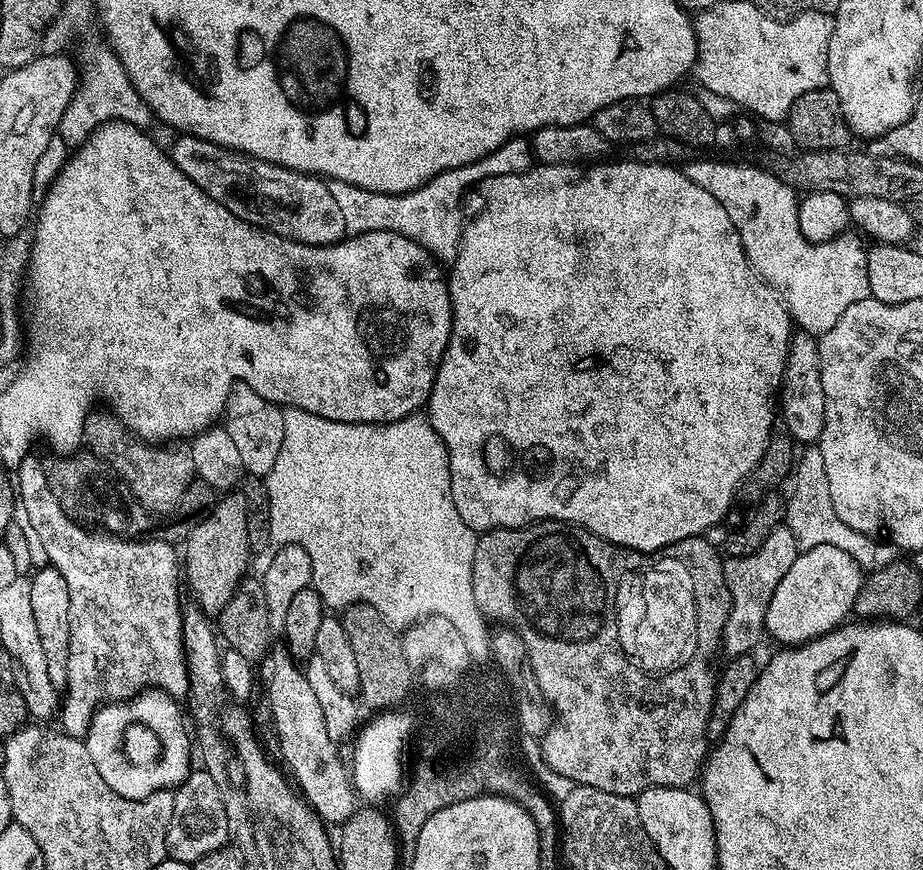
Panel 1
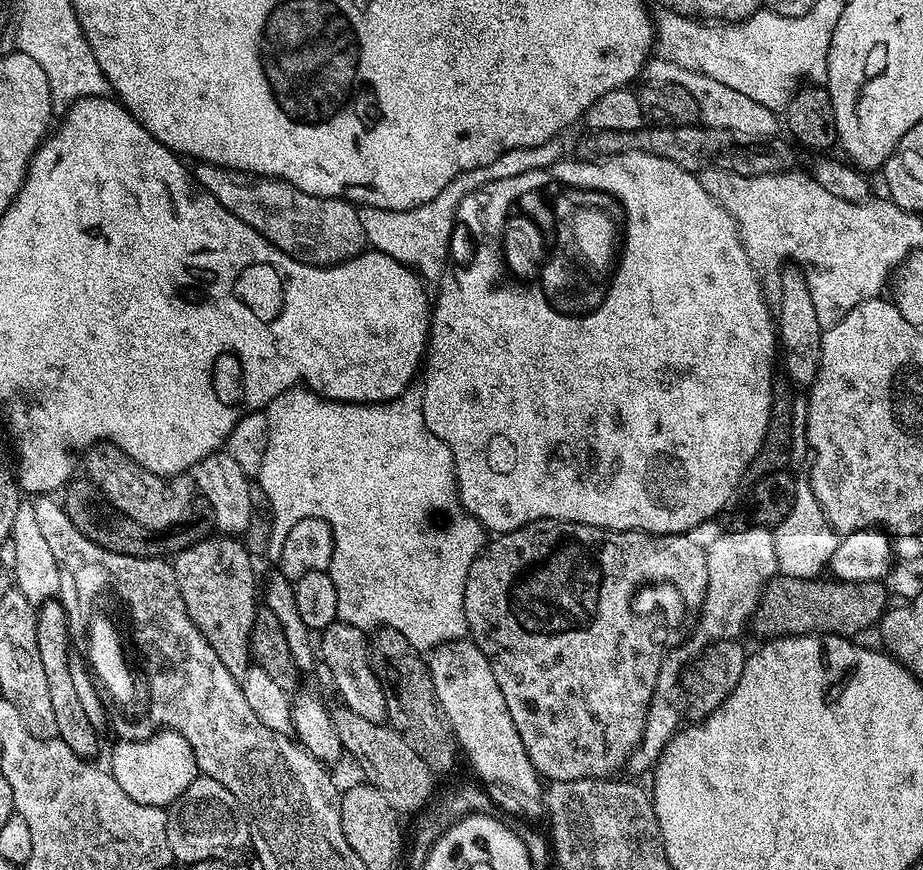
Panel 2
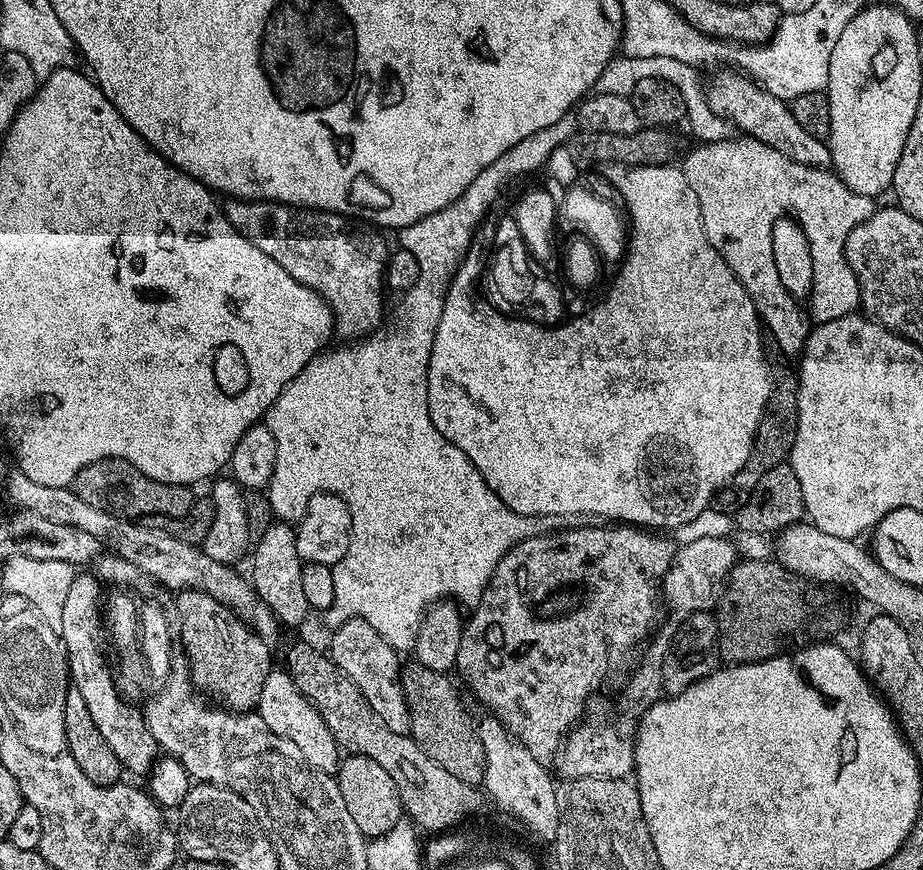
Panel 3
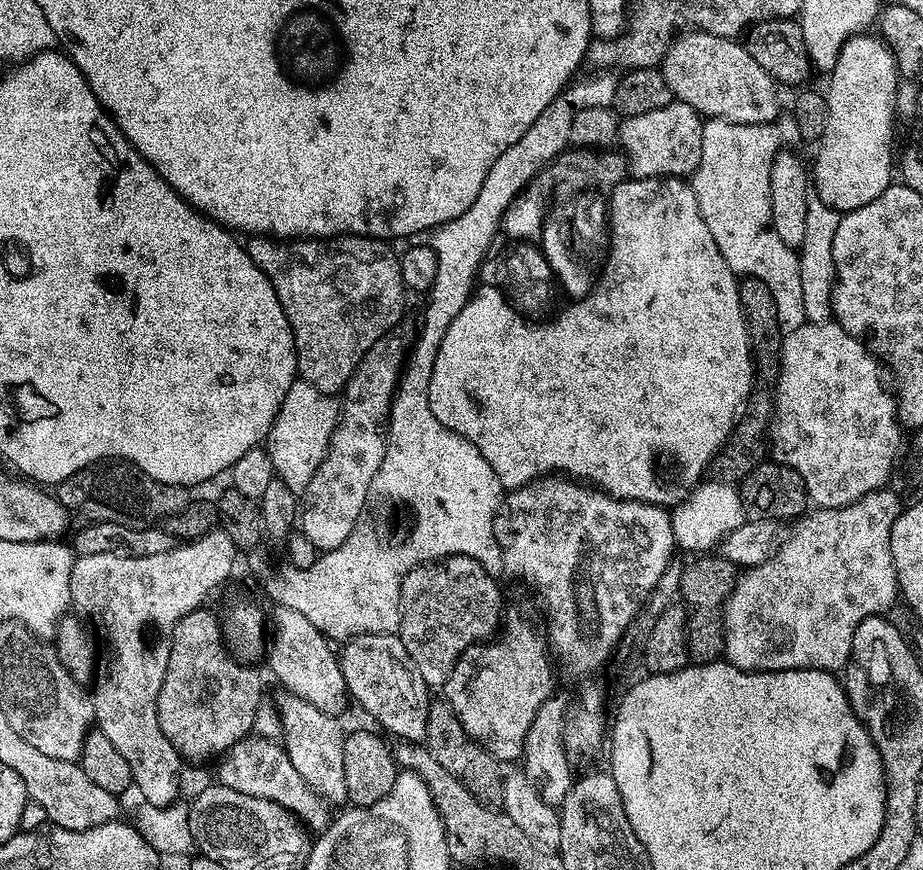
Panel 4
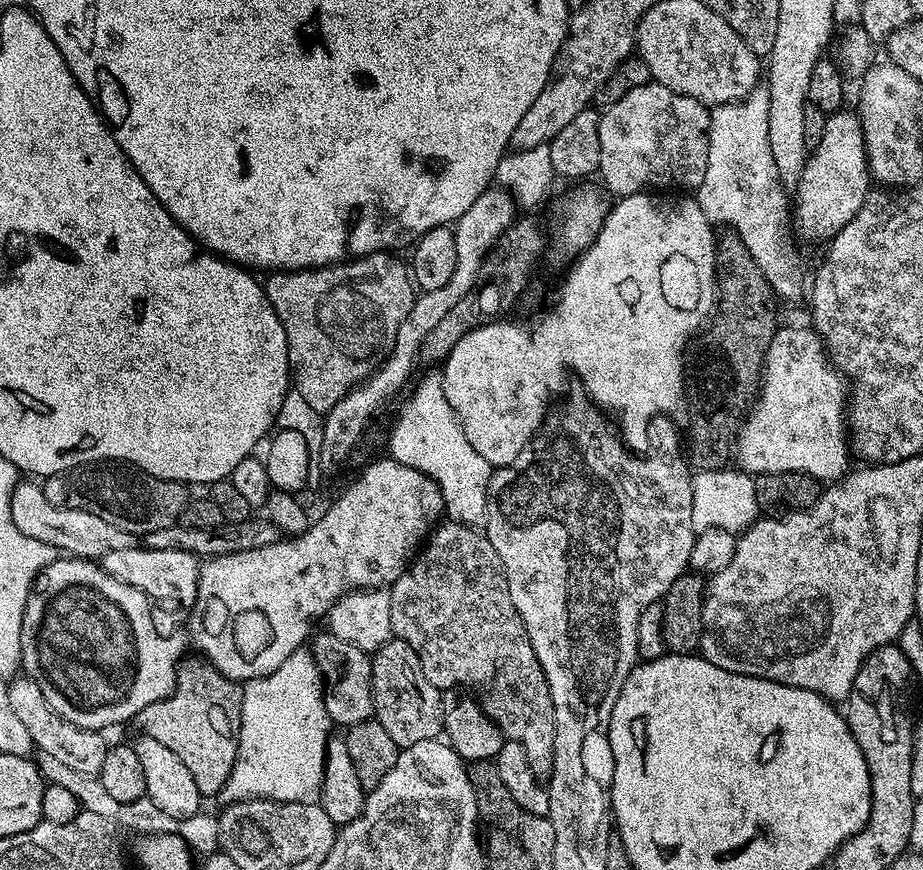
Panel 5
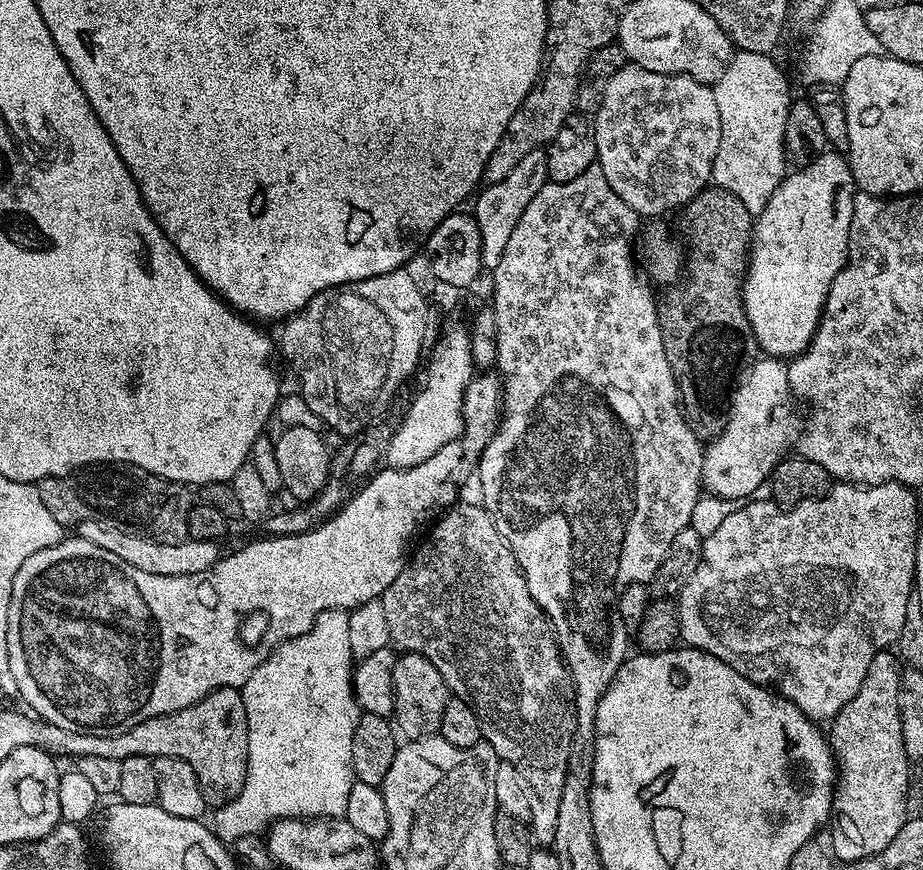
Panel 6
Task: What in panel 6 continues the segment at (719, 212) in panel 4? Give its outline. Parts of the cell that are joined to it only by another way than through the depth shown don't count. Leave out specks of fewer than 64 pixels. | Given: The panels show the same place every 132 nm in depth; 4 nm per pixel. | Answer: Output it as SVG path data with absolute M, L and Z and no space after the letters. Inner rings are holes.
M737 51L712 89L714 102L718 102L718 118L722 118L722 142L714 158L711 183L717 188L730 190L730 194L737 196L742 206L746 206L746 210L754 214L760 213L766 202L770 202L770 194L778 190L786 175L784 135L790 95L788 96L788 80L772 58L767 52Z

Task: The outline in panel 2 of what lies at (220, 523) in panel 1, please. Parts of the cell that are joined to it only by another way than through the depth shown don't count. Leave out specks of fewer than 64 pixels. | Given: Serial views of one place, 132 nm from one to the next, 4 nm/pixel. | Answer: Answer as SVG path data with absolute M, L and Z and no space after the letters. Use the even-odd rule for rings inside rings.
M213 534L205 540L199 540L188 548L179 549L175 553L176 560L171 561L172 568L178 578L178 590L182 590L182 602L186 602L186 610L202 630L206 642L222 658L222 666L230 670L230 674L237 678L244 675L250 665L250 630L254 626L254 614L258 607L258 580L256 584L256 572L252 569L254 558L248 553L245 541L234 536Z

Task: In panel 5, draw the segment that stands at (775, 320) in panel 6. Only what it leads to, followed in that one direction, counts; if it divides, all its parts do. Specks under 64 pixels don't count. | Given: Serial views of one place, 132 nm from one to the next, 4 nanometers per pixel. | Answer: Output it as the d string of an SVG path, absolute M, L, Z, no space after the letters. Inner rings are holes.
M841 110L828 116L822 130L822 142L811 149L804 163L802 178L794 189L794 228L808 240L831 241L858 214L870 191L867 150L863 128L855 111Z

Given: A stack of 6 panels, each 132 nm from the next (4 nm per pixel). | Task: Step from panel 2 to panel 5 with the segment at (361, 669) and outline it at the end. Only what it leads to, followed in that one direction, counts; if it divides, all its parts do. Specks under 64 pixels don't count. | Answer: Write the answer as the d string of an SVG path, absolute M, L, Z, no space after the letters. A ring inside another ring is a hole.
M395 638L375 649L370 656L372 662L372 711L374 719L386 729L400 748L414 746L414 742L435 740L443 733L441 689L436 688L422 674L418 654L406 642Z

